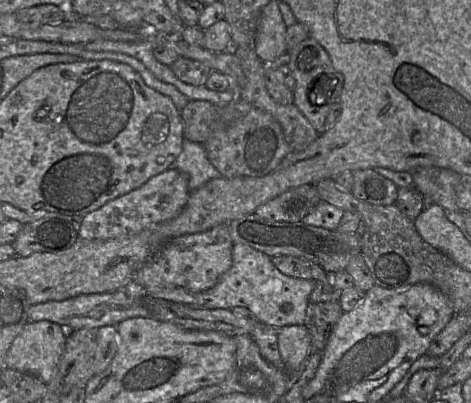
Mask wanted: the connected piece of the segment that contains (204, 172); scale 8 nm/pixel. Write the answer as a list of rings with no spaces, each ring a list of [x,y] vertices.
[[[186,138],[181,153],[171,167],[186,175],[190,192],[213,179],[223,177],[209,161],[204,146]]]

